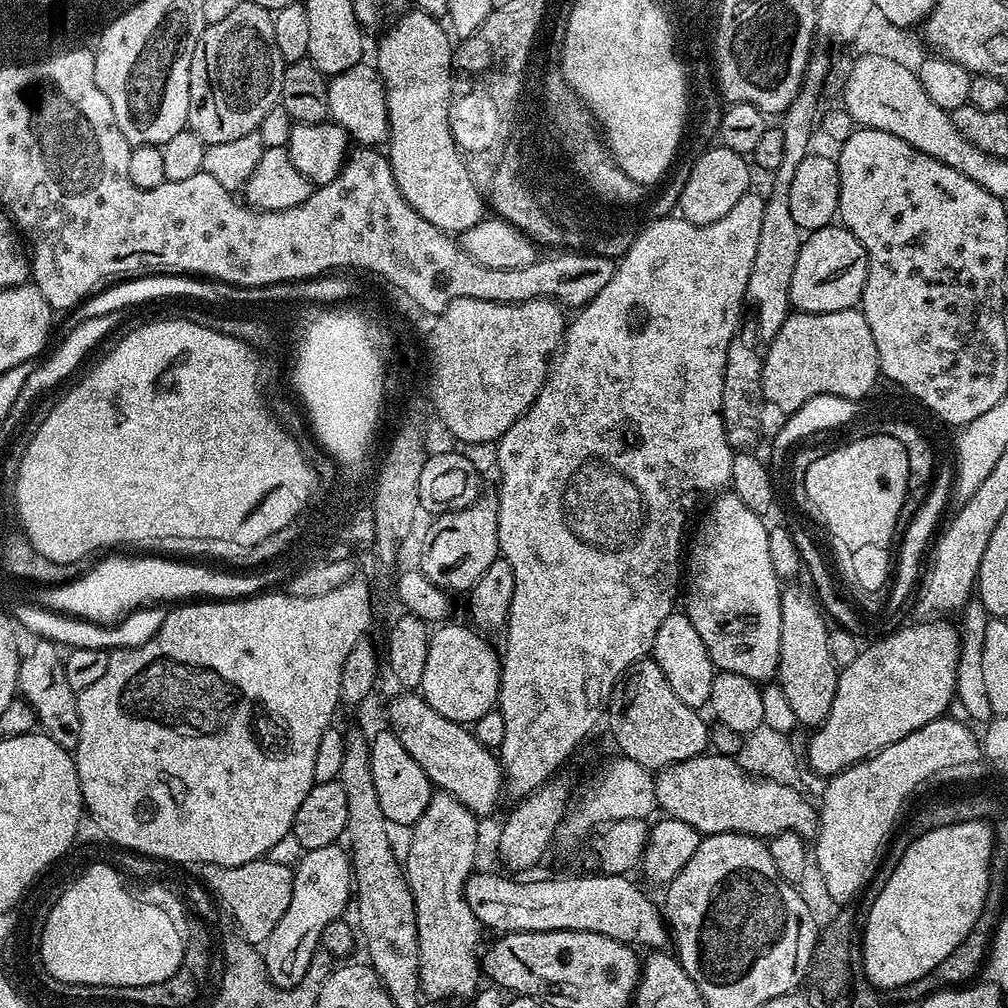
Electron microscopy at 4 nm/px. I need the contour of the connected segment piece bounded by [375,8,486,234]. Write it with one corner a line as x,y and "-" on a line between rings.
409,9
392,23
380,42
375,60
387,93
389,139
386,155
395,182
411,208
440,231
459,234
485,219
486,198
472,178
469,161
459,150
451,130
449,114
454,80
454,44
450,42
449,31
441,25
443,23
423,9

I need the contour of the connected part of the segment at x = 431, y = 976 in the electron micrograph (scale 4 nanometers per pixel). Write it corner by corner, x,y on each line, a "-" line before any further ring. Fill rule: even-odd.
433,791
422,818
413,827
410,852
402,860
416,907
420,991
427,999
429,996
432,1000
468,1002
482,984
482,960
478,955
482,926
464,901
464,882
477,867
476,839
480,836
480,824
461,800
449,792

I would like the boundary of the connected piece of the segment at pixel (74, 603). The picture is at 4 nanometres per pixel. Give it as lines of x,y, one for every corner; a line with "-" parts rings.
134,556
134,558
108,558
71,582
37,585
32,588
34,590
28,598
31,603
49,611
100,625
109,625
133,610
160,603
172,604
197,598
247,599
261,593
265,589
263,588
265,584
266,578
262,574
230,574
220,568
213,572
207,567
198,566
182,568
165,564
157,558

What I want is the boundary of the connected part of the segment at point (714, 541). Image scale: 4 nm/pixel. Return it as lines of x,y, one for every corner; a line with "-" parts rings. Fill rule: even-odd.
731,490
712,502
708,517
701,522
696,537
694,532
686,552
686,614
719,671
768,682
780,666
782,591
782,581
770,566
769,525
760,521
761,513
750,510

